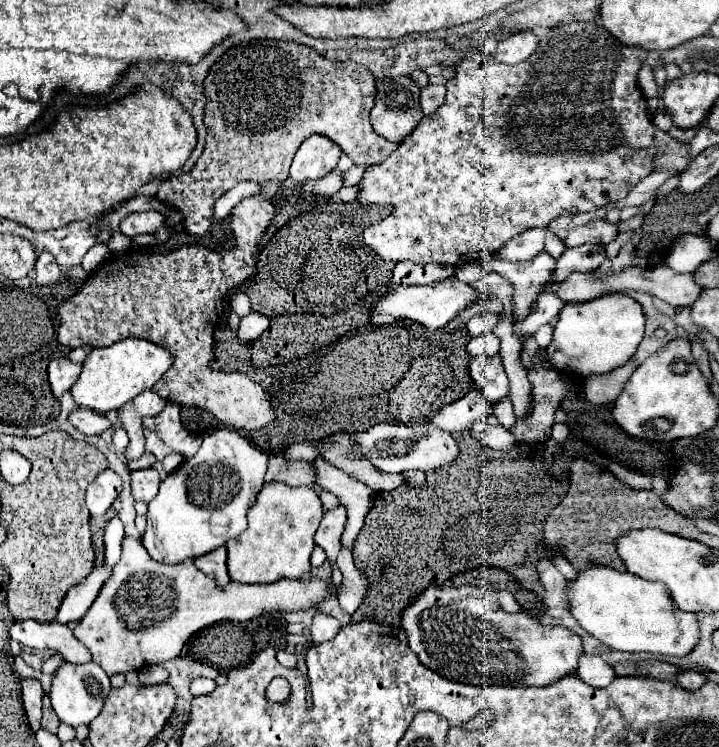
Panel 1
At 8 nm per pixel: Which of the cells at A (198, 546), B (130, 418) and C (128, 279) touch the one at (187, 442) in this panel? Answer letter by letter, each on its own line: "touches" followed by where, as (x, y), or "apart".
A: touches (197, 449)
B: touches (155, 415)
C: touches (174, 403)

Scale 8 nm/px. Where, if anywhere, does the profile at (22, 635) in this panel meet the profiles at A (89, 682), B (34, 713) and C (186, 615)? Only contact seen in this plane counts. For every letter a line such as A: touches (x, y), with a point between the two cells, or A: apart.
A: touches (77, 664)
B: apart
C: touches (83, 644)

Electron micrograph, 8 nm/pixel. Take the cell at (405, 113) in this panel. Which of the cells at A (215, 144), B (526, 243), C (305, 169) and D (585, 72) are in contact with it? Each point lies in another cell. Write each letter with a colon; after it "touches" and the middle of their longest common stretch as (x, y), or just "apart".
A: touches (371, 123)
B: apart
C: apart
D: touches (413, 131)

